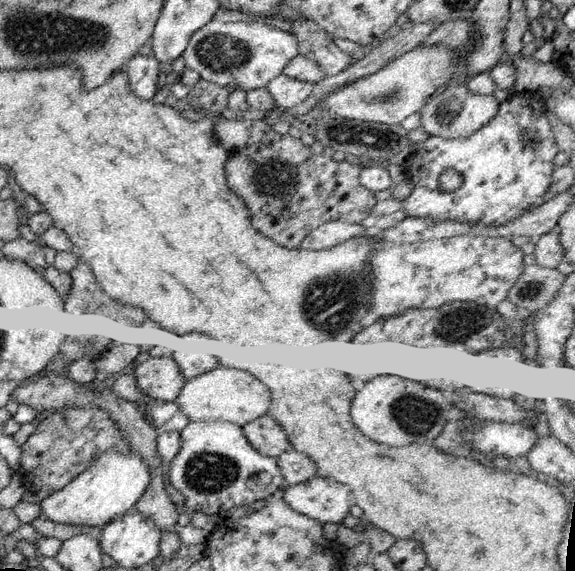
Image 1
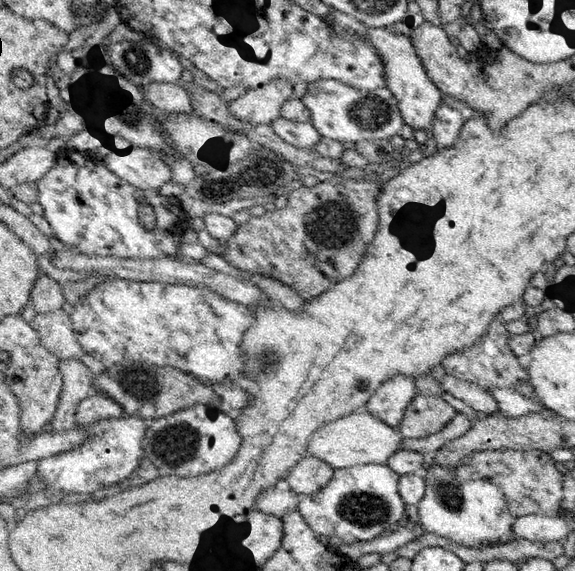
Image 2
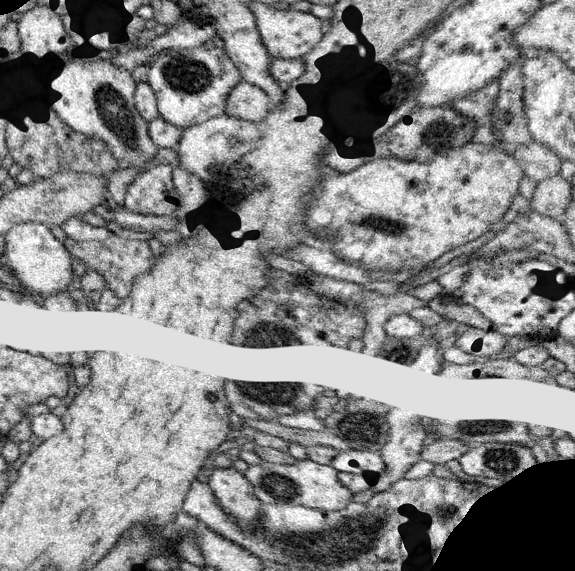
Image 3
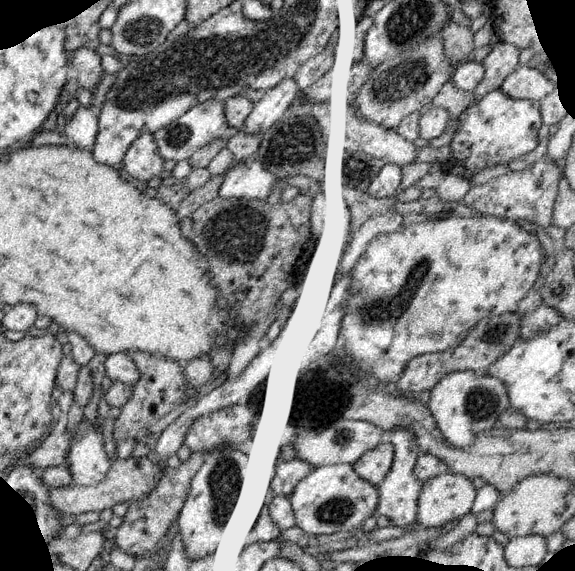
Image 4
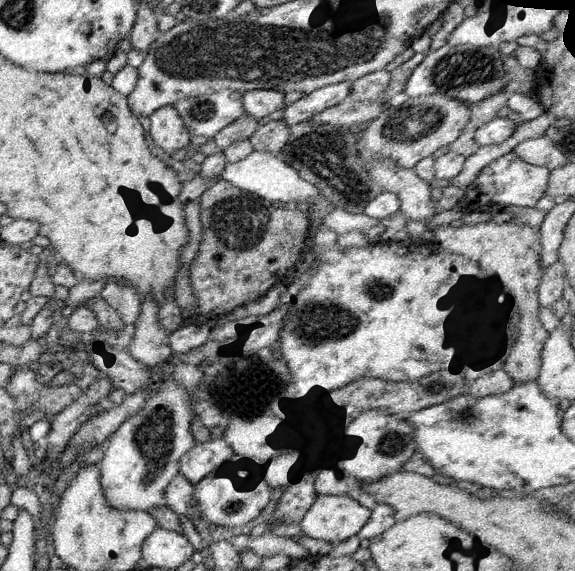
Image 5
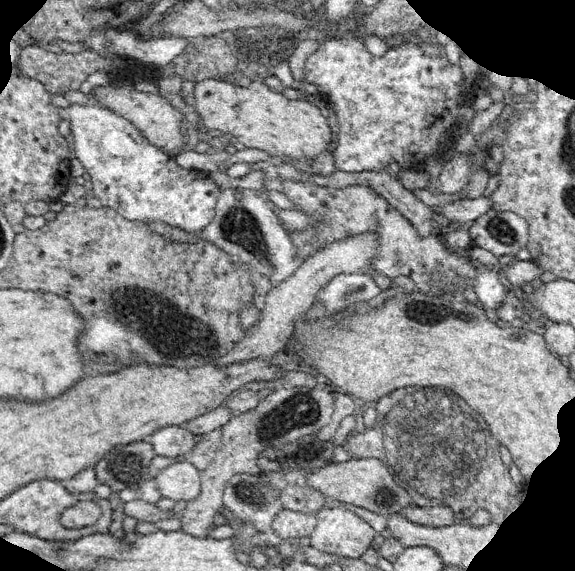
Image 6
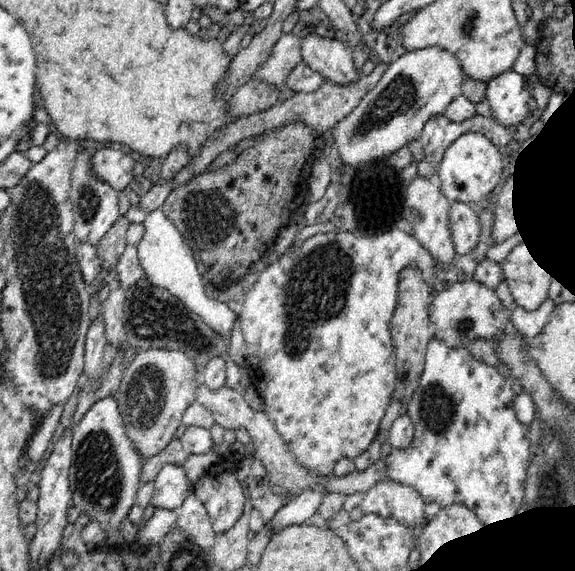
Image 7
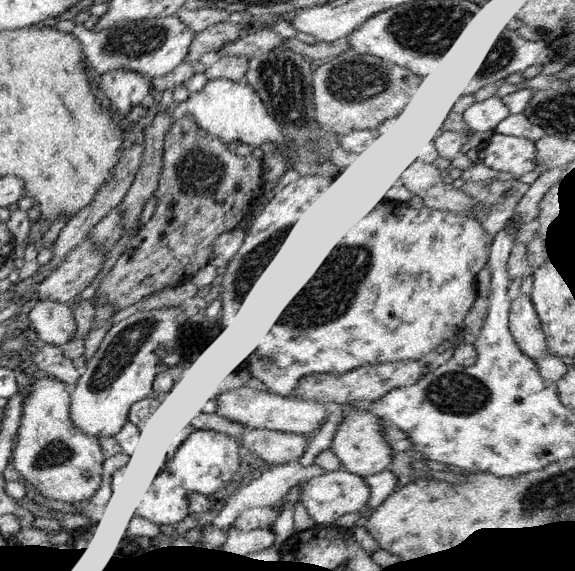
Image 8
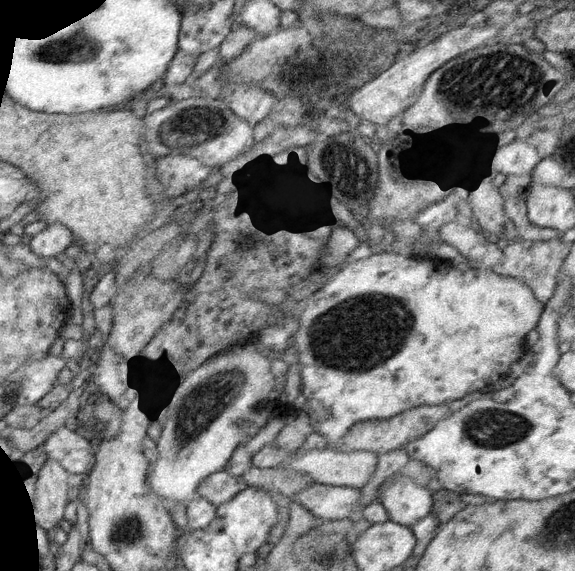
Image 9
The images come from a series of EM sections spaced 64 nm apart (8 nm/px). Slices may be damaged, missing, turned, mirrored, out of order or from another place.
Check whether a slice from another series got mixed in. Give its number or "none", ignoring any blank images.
6

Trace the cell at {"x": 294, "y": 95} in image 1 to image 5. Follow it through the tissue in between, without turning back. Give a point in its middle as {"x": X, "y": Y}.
{"x": 313, "y": 103}

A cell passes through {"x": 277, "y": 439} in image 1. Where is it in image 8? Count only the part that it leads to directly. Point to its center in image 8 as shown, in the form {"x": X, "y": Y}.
{"x": 275, "y": 447}

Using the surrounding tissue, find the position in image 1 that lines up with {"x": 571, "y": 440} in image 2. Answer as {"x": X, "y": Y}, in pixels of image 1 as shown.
{"x": 13, "y": 401}

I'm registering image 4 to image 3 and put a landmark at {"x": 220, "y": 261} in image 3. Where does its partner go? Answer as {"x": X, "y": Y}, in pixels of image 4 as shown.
{"x": 248, "y": 334}

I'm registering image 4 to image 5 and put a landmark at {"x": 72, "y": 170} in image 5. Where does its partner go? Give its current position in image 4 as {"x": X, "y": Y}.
{"x": 54, "y": 238}

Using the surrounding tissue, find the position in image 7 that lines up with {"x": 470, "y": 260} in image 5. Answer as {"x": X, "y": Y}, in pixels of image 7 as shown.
{"x": 289, "y": 443}

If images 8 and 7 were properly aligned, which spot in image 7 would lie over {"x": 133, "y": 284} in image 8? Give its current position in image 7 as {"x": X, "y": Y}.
{"x": 295, "y": 132}

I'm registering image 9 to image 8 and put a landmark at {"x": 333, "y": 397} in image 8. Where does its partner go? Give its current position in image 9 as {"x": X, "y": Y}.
{"x": 381, "y": 442}

